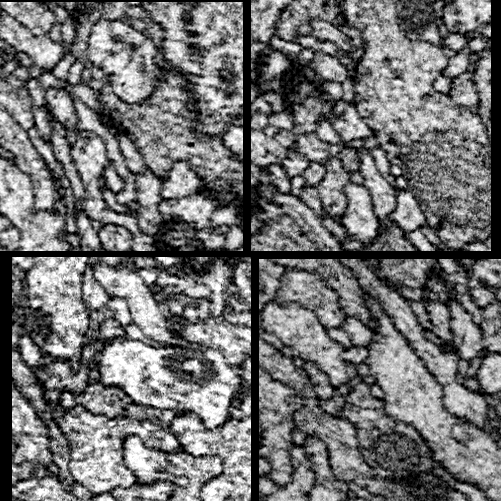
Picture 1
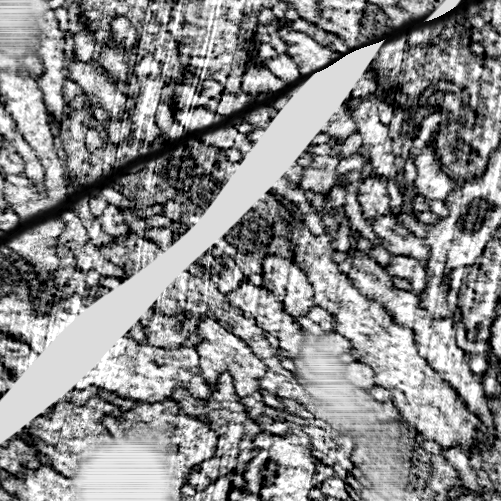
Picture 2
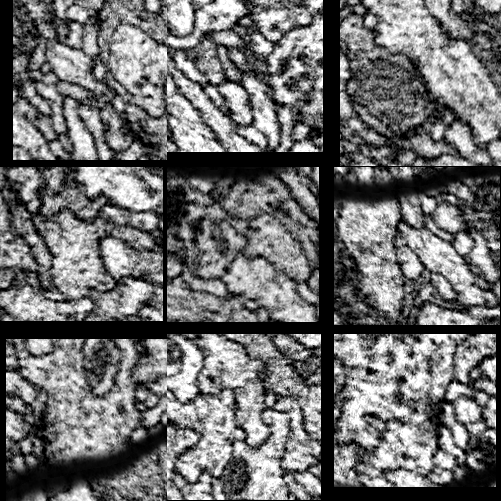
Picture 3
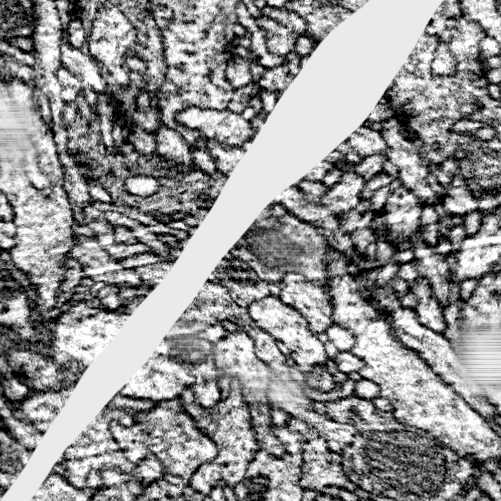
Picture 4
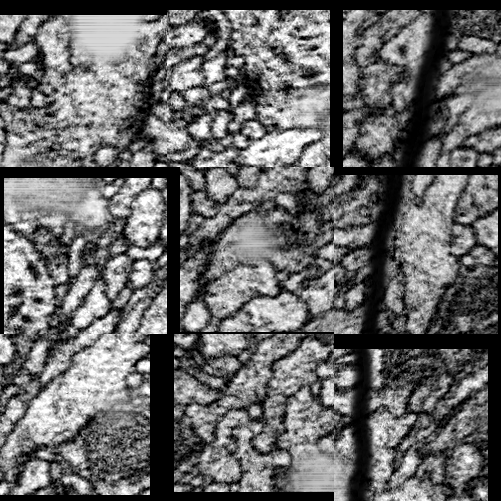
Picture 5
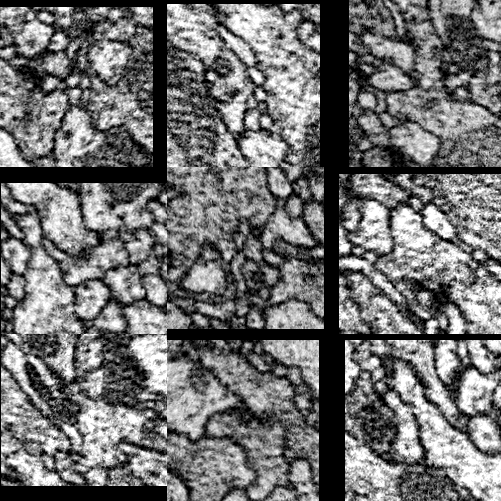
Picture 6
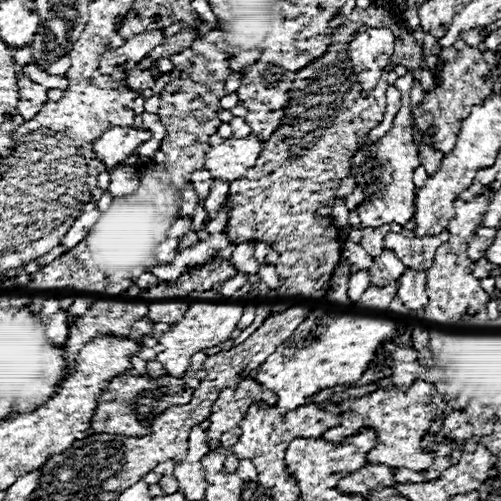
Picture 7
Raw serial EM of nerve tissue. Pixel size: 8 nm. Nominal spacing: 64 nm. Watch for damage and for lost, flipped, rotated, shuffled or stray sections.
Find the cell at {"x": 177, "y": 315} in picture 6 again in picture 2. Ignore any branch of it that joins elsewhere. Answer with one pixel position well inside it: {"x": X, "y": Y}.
{"x": 88, "y": 257}

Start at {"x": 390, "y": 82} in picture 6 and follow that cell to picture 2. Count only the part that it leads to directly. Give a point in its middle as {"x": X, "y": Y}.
{"x": 312, "y": 58}

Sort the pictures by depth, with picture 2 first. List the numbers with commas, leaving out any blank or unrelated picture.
2, 4, 5, 3, 1, 7, 6

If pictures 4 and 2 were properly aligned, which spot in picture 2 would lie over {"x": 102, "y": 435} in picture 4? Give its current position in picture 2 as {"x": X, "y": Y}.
{"x": 97, "y": 431}

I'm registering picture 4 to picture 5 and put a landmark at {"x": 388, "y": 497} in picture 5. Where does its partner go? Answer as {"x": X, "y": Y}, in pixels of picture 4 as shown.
{"x": 76, "y": 497}

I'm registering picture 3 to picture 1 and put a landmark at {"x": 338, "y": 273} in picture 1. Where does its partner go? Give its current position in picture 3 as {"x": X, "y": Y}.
{"x": 304, "y": 225}

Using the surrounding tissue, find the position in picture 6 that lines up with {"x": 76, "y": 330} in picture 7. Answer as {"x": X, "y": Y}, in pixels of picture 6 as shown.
{"x": 426, "y": 348}

